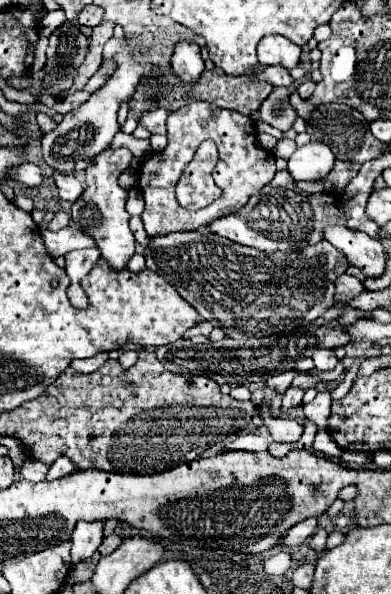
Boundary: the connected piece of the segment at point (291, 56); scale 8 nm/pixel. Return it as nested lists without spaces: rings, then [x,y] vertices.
[[[264,36],[258,44],[258,62],[266,66],[294,68],[300,60],[300,46],[292,44],[284,36]]]

